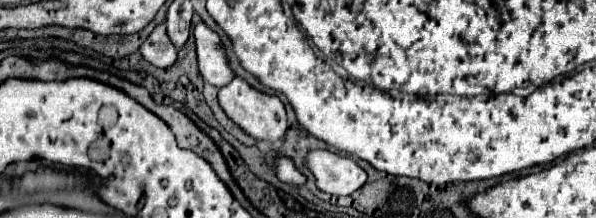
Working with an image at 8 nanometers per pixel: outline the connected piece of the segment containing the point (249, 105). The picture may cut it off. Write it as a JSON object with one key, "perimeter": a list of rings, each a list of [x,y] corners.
{"perimeter":[[[233,79],[229,85],[219,89],[219,97],[217,99],[219,99],[219,105],[225,111],[225,115],[239,129],[243,129],[247,135],[251,135],[253,139],[269,139],[269,141],[283,139],[283,135],[287,131],[287,113],[285,113],[283,103],[279,101],[279,97],[267,95],[267,93],[259,93],[253,87],[249,87],[245,81]]]}

